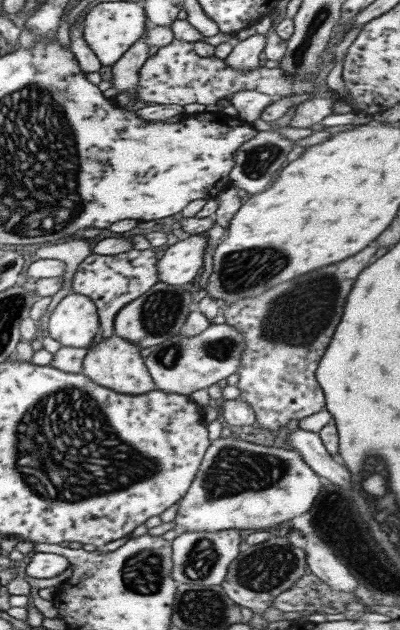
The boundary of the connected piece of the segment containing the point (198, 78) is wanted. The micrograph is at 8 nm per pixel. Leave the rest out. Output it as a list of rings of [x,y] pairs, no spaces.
[[[173,39],[167,46],[161,47],[156,54],[151,55],[140,69],[139,83],[137,83],[136,96],[147,103],[154,102],[155,104],[178,104],[185,106],[185,104],[205,104],[207,112],[220,111],[216,103],[221,99],[229,99],[233,94],[241,90],[255,90],[262,94],[269,94],[276,98],[285,98],[295,95],[303,95],[306,93],[315,92],[314,80],[316,76],[311,76],[311,80],[297,80],[285,77],[283,70],[279,67],[267,68],[257,67],[249,70],[249,72],[241,72],[235,70],[231,66],[225,64],[225,60],[215,56],[211,58],[202,57],[195,53],[193,49],[194,42],[186,42],[185,40]]]

